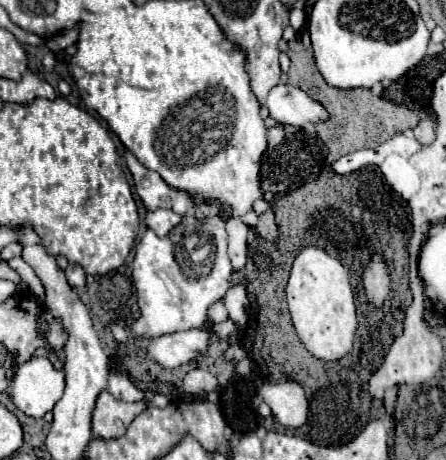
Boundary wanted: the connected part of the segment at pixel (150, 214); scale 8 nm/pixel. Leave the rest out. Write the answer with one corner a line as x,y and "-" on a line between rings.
159,209
159,211
147,211
145,223
149,229
153,229
159,237
167,237
169,231
173,227
177,227
183,221
183,215
177,215
173,211
167,209

